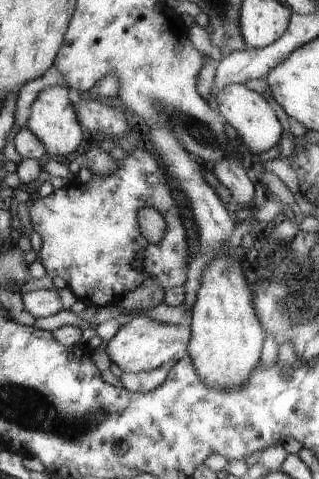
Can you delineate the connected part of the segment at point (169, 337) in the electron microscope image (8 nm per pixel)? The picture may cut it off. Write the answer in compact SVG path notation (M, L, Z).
M140 315L128 324L121 325L108 342L105 352L109 355L111 364L118 367L122 373L138 373L168 366L170 362L185 357L189 354L190 340L192 340L191 326L166 324Z

